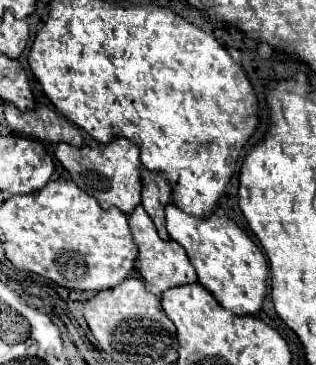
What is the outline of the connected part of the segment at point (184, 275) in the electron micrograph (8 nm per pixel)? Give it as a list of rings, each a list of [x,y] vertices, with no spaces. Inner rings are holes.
[[[142,204],[134,208],[134,212],[128,216],[128,224],[130,224],[130,232],[134,238],[134,244],[138,244],[138,262],[140,262],[140,274],[142,278],[154,286],[156,290],[164,292],[172,286],[180,286],[180,284],[192,284],[196,282],[196,270],[190,264],[190,258],[186,254],[186,250],[176,242],[176,240],[162,240],[158,236],[158,230],[154,226],[154,222],[150,220],[150,216],[144,212]]]

